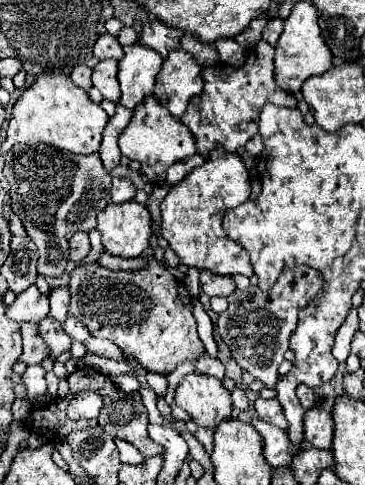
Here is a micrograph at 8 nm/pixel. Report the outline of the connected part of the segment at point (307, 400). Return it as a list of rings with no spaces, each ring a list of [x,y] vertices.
[[[299,385],[299,389],[297,389],[297,397],[299,397],[303,409],[311,409],[311,407],[315,407],[315,393],[313,393],[311,387],[307,387],[307,385]]]

